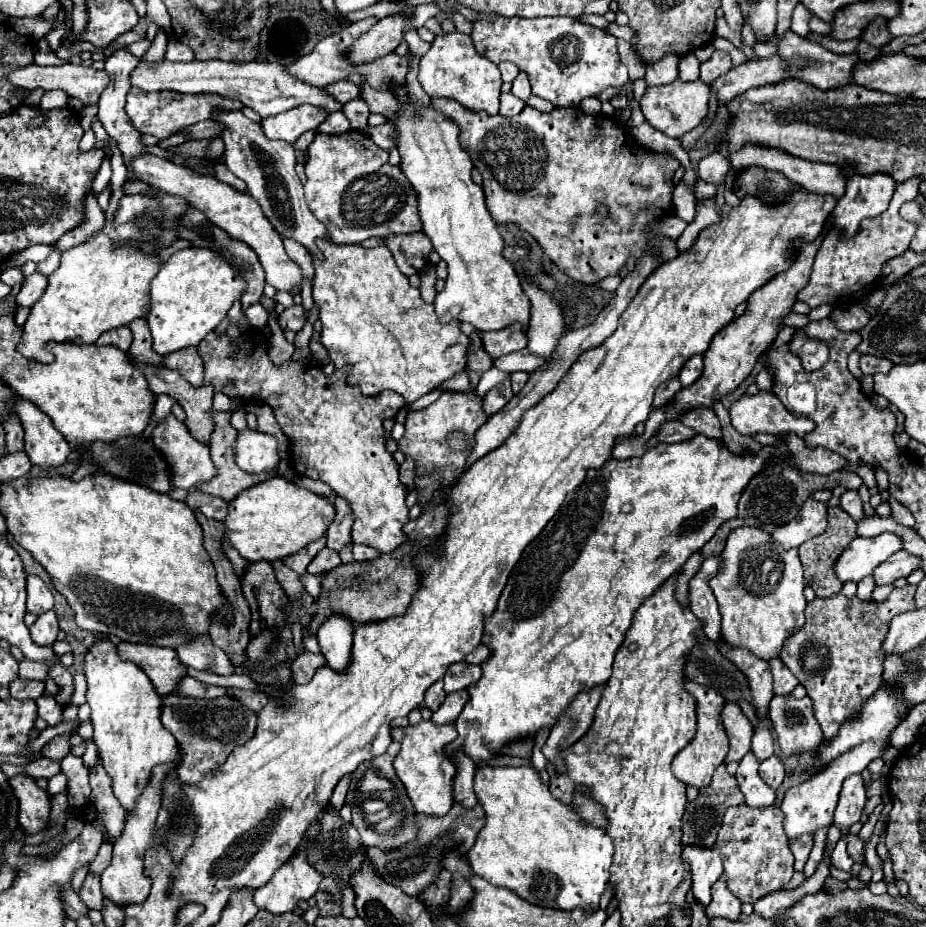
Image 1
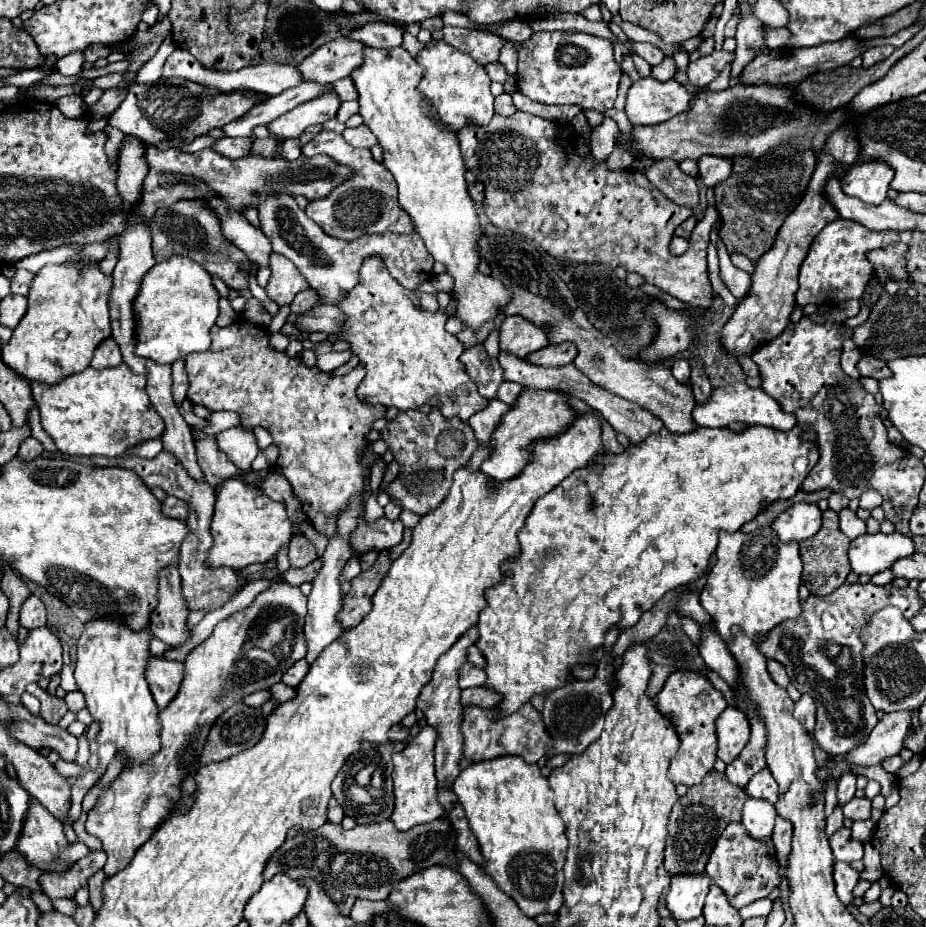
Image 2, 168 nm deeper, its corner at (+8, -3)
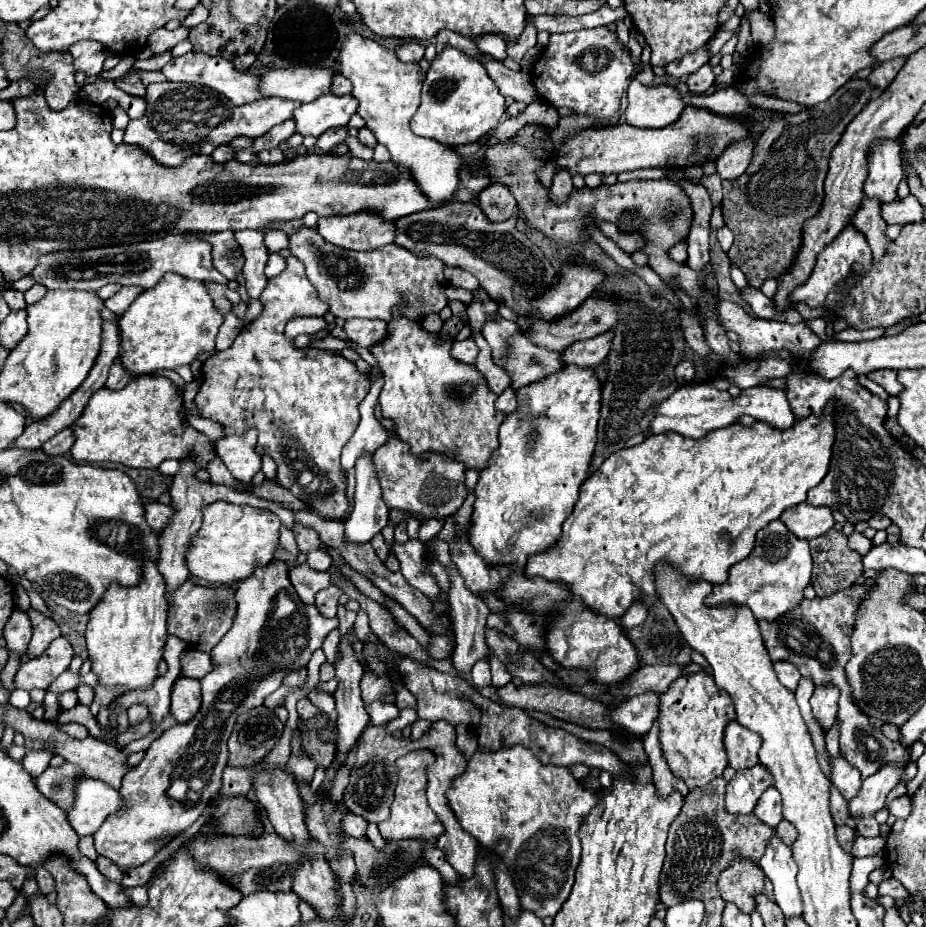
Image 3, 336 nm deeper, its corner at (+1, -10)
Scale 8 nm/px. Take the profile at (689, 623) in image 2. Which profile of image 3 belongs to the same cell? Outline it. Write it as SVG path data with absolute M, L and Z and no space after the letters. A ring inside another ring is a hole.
M656 722L650 728L650 732L644 736L642 742L644 742L644 750L648 754L648 764L652 768L652 782L656 786L656 796L666 798L672 792L680 792L682 796L686 796L688 786L670 772L670 768L662 756L662 750L658 744L658 724Z

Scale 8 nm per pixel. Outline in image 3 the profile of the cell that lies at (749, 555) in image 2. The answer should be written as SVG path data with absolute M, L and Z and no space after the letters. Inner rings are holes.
M774 520L758 532L752 554L728 570L728 580L724 584L714 584L712 594L706 596L706 606L716 606L722 602L744 604L754 612L756 620L764 618L772 622L804 598L804 588L810 584L810 576L812 556L808 542L796 538L780 520Z

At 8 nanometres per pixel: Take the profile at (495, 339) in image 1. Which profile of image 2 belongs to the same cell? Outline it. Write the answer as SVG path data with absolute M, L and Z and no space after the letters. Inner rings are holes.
M521 315L505 317L499 331L499 349L513 353L515 357L525 357L547 345L547 335L541 327L529 323Z

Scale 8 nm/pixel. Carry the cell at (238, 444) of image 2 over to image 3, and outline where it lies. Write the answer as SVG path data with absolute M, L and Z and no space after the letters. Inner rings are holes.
M248 430L244 436L224 436L216 442L216 454L238 482L248 484L262 468L262 458L256 452L256 438L256 430Z

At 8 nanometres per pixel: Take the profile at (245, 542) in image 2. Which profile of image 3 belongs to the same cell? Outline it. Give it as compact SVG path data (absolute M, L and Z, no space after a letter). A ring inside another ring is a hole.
M214 502L204 506L202 526L194 536L188 552L186 566L192 576L204 578L210 584L234 584L250 576L254 566L264 566L274 558L280 520L270 510L252 506L236 506L230 502Z

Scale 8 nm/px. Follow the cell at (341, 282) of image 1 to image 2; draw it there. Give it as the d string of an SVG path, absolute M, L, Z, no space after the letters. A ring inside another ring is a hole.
M369 257L361 263L359 283L345 293L345 297L341 297L337 307L345 315L345 323L335 339L347 341L351 355L355 355L365 367L365 381L361 381L361 387L357 387L357 397L363 399L363 403L397 407L399 411L419 409L423 413L429 413L431 407L439 405L445 409L441 411L445 417L459 417L463 421L487 405L487 399L477 393L477 385L471 381L465 365L459 361L465 347L455 335L445 331L447 315L443 311L423 313L419 307L419 295L393 279L381 257Z

